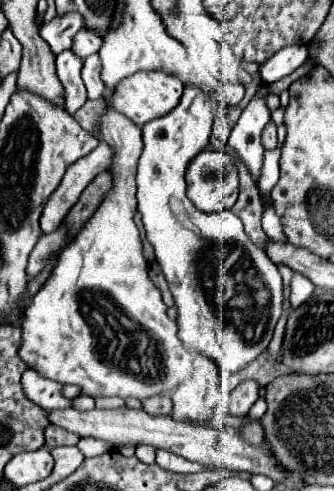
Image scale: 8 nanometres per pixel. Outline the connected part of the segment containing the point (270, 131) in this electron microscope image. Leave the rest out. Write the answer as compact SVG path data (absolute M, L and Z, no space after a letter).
M272 121L268 123L268 127L266 127L266 129L264 129L264 133L262 133L262 145L264 145L266 149L276 149L276 147L278 147L276 127L274 127L274 123L272 123Z

